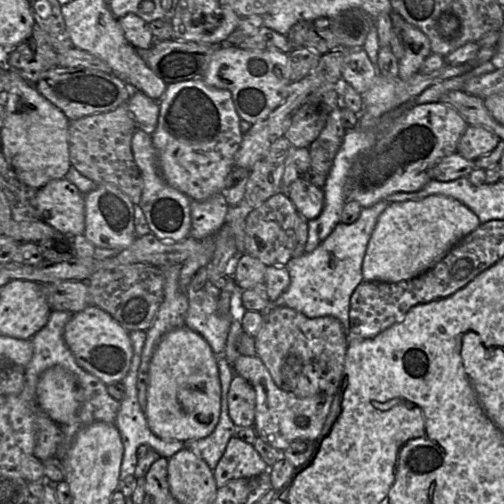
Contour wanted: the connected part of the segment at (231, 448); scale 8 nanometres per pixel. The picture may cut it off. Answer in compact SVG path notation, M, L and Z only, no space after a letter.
M233 436L213 470L217 488L229 481L239 478L250 478L269 470L252 444Z

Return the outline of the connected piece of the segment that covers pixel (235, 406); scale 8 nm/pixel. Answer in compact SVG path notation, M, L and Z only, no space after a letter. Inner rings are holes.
M235 375L228 391L229 416L237 427L254 426L256 393L243 377Z

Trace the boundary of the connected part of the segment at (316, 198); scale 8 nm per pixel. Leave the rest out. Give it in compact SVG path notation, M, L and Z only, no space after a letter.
M304 177L292 182L286 194L296 207L298 213L306 220L317 218L324 206L323 189L312 184Z

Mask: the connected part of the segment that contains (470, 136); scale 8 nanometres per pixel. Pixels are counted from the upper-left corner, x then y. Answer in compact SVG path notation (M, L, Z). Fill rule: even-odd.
M468 125L458 142L456 153L467 160L475 160L491 152L499 142L500 138L493 131Z

